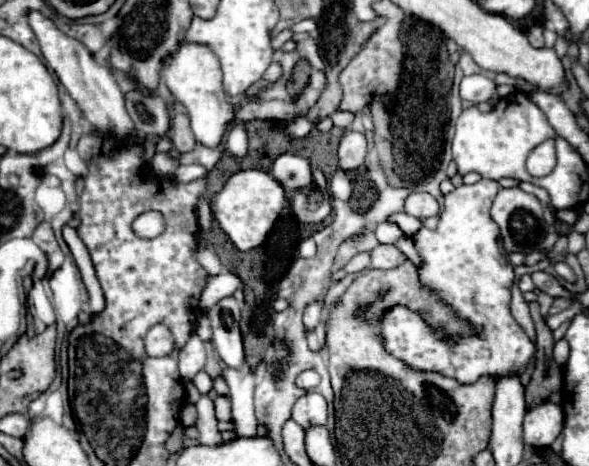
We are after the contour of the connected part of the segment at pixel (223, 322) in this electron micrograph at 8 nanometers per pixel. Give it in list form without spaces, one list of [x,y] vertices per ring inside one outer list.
[[[233,297],[221,299],[215,307],[207,311],[213,325],[213,345],[227,367],[239,369],[245,365],[243,341],[239,335],[239,305]]]

